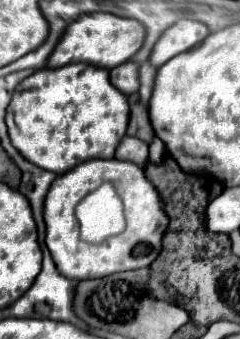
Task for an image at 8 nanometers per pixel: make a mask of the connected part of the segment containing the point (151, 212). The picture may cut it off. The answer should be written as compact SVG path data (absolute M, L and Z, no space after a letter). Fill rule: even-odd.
M93 159L93 161L85 161L77 165L77 169L71 169L65 175L59 175L45 197L45 225L47 225L45 243L51 251L51 257L59 273L69 279L83 281L83 279L107 277L119 271L149 267L161 255L163 235L169 225L165 203L161 201L163 201L161 195L157 193L153 183L145 177L143 169L129 161ZM105 181L113 181L117 185L117 191L125 203L127 229L121 235L113 235L105 239L101 245L87 245L79 239L79 225L73 211L75 211L75 205L85 195L89 195L93 189L97 189Z

